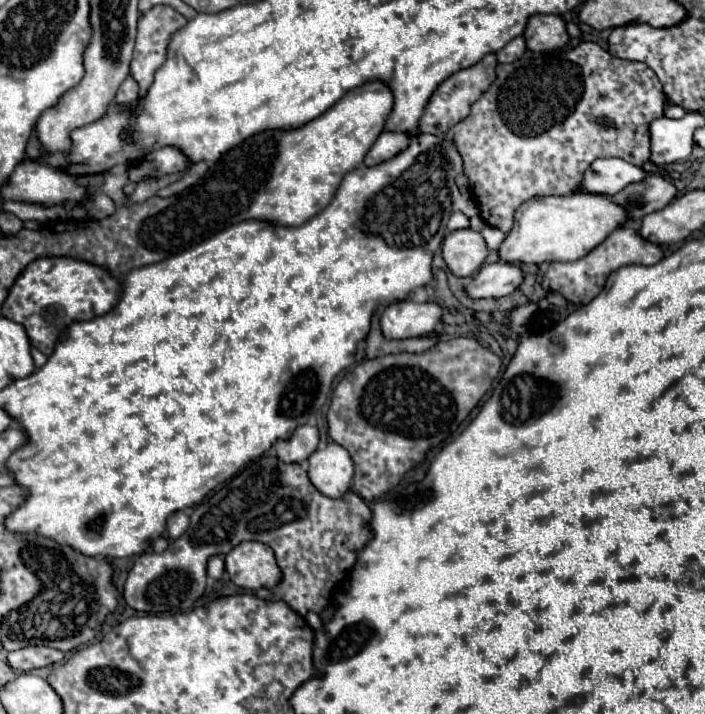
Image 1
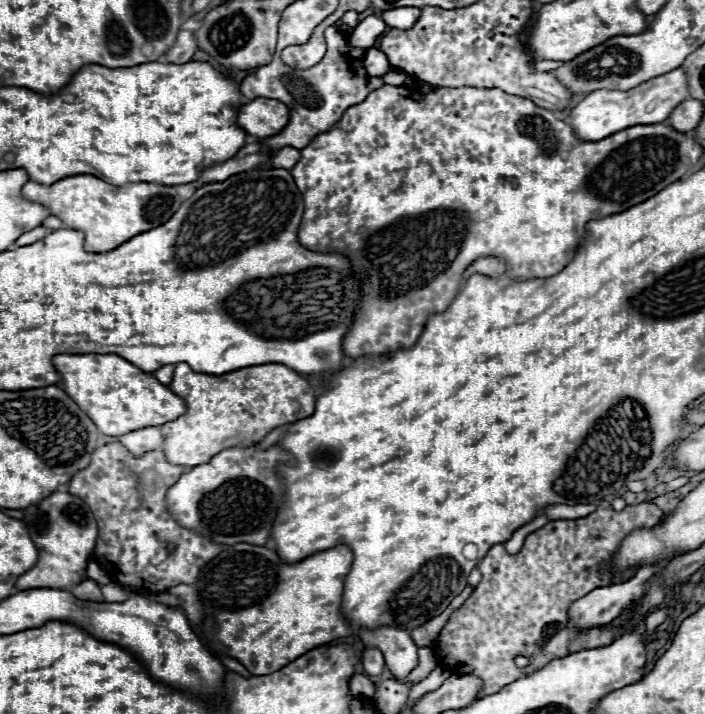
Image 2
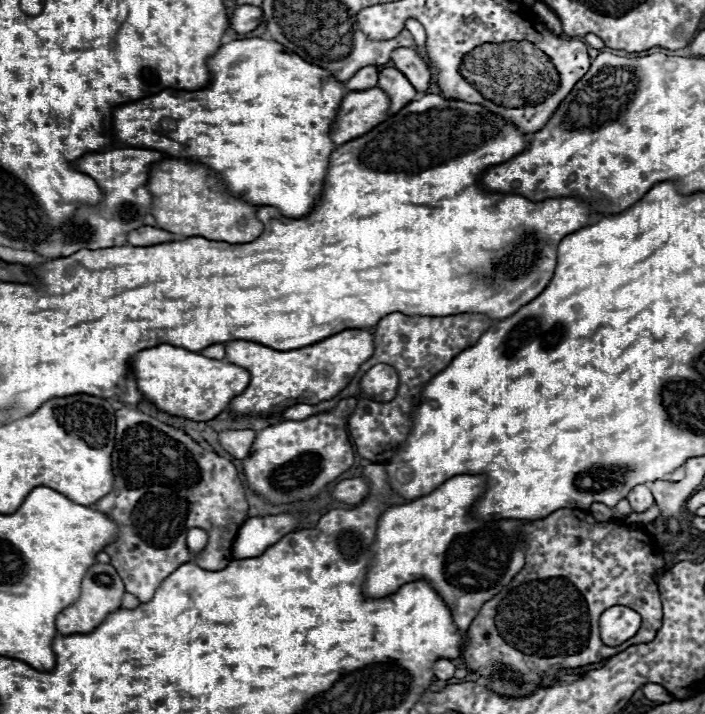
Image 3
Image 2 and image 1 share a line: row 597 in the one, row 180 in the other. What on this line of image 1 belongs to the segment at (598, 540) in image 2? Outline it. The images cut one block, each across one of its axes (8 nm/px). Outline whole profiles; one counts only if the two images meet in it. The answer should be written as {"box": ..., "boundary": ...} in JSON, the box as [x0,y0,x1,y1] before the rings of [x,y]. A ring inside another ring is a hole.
{"box":[448,42,664,234],"boundary":[[[580,42],[576,48],[572,50],[562,50],[562,52],[548,52],[548,54],[538,54],[538,52],[526,52],[526,56],[518,62],[512,64],[498,64],[496,68],[498,78],[494,80],[492,88],[478,100],[472,104],[472,112],[468,114],[468,118],[464,118],[464,122],[458,122],[450,132],[448,138],[456,140],[458,152],[462,154],[464,160],[464,174],[470,180],[470,192],[474,194],[474,198],[478,200],[478,208],[480,208],[480,216],[486,224],[500,228],[504,234],[508,234],[508,230],[512,230],[512,222],[514,222],[514,212],[518,210],[520,204],[524,204],[530,198],[536,196],[564,196],[564,194],[572,194],[576,190],[580,190],[582,178],[586,168],[596,160],[596,158],[622,158],[634,166],[644,166],[650,160],[650,134],[648,134],[648,122],[664,116],[664,90],[662,84],[658,80],[658,76],[654,74],[654,70],[650,70],[646,64],[642,62],[630,62],[630,60],[620,60],[616,56],[612,56],[610,52],[606,52],[604,48],[600,48],[594,42]]]}

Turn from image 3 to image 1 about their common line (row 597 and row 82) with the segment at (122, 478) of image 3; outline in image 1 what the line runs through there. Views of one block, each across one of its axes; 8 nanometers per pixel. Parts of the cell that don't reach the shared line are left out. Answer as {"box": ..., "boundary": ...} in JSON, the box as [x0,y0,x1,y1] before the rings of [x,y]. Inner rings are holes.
{"box":[130,6,188,102],"boundary":[[[154,6],[146,14],[142,14],[142,18],[138,20],[138,38],[136,38],[136,46],[134,46],[134,58],[130,64],[130,76],[140,86],[140,102],[144,102],[144,94],[148,92],[148,86],[152,86],[152,78],[154,78],[156,70],[166,62],[168,42],[170,42],[172,34],[176,34],[176,30],[184,28],[186,22],[188,20],[182,14],[178,14],[176,10],[172,10],[172,6]]]}

